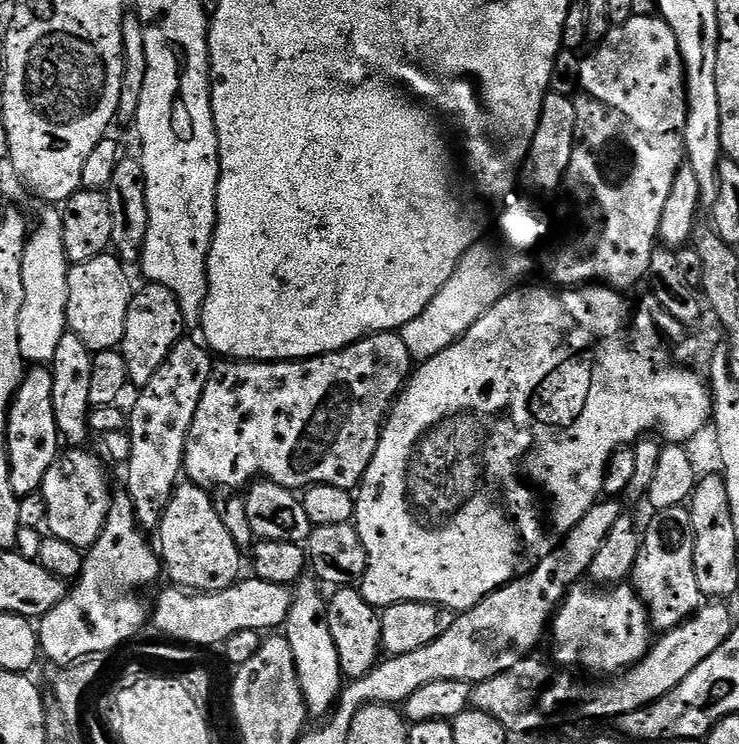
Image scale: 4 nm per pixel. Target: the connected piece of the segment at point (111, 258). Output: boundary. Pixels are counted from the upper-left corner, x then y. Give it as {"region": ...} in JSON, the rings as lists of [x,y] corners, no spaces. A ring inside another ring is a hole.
{"region":[[[115,254],[90,258],[90,262],[69,267],[66,298],[68,326],[74,335],[80,336],[93,354],[119,349],[122,342],[126,326],[126,310],[130,310],[134,291],[134,284],[128,281],[127,271],[129,272],[129,269]]]}

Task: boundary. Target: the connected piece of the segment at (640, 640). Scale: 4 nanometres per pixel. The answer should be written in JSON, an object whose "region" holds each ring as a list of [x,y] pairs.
{"region":[[[581,582],[575,588],[571,588],[552,617],[550,640],[552,636],[553,658],[551,659],[565,669],[583,670],[588,674],[623,672],[625,668],[637,664],[654,643],[654,629],[648,618],[648,608],[631,583],[621,582],[615,586],[591,586],[592,588],[587,588],[586,585],[587,583]]]}

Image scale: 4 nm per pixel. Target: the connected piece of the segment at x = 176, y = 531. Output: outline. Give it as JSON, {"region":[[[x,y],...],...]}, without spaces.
{"region":[[[181,483],[172,493],[172,500],[160,519],[158,535],[158,555],[173,585],[193,593],[221,592],[235,584],[241,575],[242,549],[230,538],[230,530],[222,526],[213,497],[197,484]]]}

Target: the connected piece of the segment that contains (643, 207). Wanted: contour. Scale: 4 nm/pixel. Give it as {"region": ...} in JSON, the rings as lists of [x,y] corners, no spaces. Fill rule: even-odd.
{"region":[[[659,15],[631,16],[625,24],[609,27],[604,39],[595,45],[596,48],[587,57],[583,57],[580,65],[580,83],[575,93],[576,113],[576,141],[574,150],[570,154],[570,166],[564,175],[560,205],[556,208],[556,217],[546,232],[546,239],[538,252],[538,260],[544,263],[544,272],[553,280],[556,286],[588,286],[593,282],[617,290],[628,290],[639,280],[643,281],[648,275],[652,251],[658,247],[660,223],[662,222],[662,206],[666,206],[666,198],[670,198],[670,186],[674,186],[674,178],[680,168],[685,167],[684,134],[686,114],[688,113],[688,91],[684,86],[684,63],[682,54],[678,50],[678,38],[674,30]]]}

